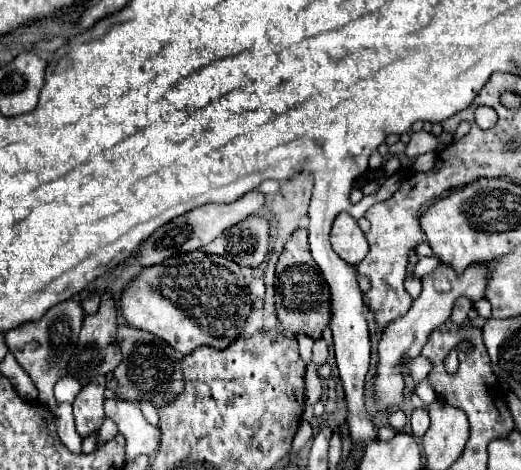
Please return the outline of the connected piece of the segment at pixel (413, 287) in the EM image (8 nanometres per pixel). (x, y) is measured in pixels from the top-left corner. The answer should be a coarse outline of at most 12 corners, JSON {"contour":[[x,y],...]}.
{"contour":[[407,277],[404,287],[415,300],[421,293],[421,279]]}

